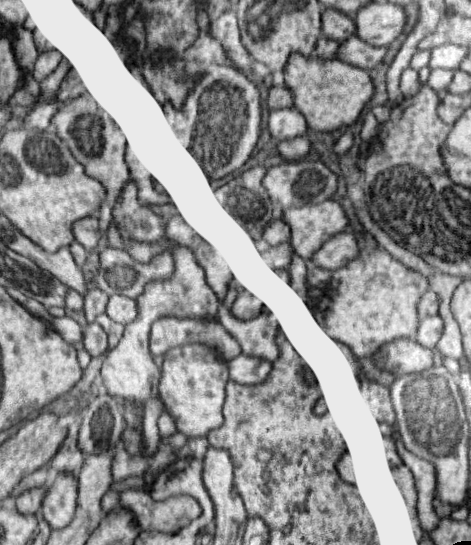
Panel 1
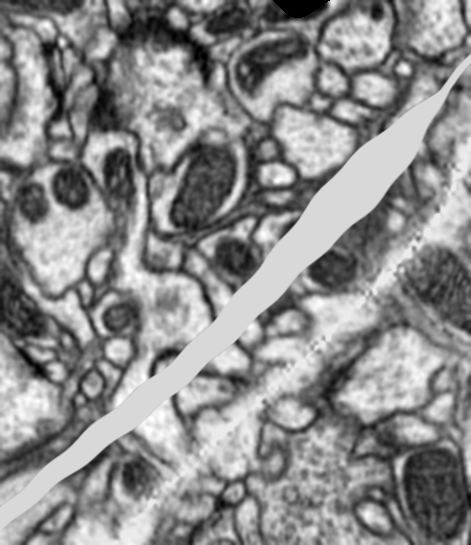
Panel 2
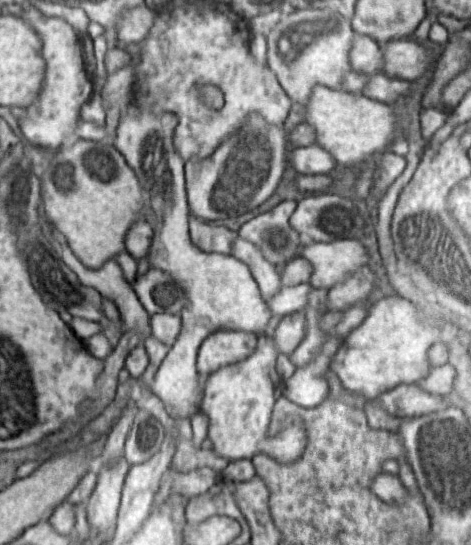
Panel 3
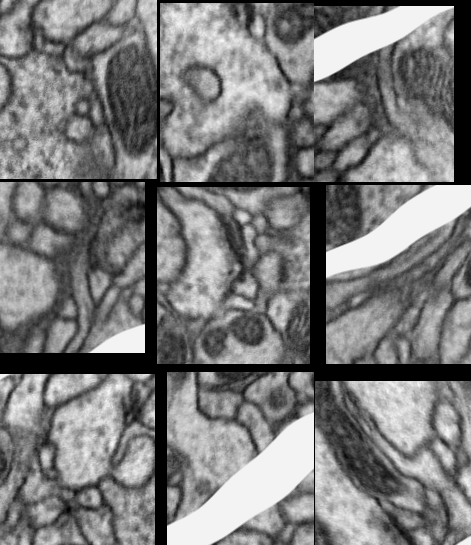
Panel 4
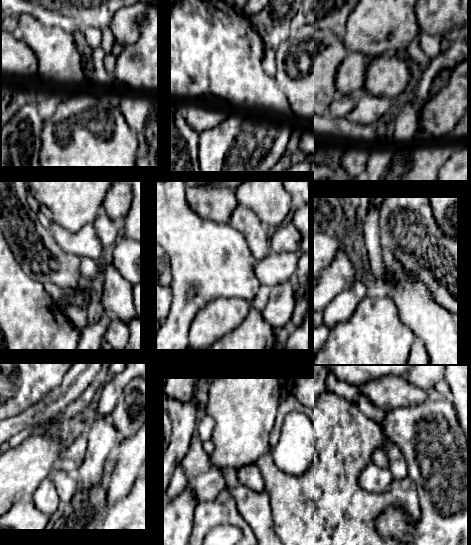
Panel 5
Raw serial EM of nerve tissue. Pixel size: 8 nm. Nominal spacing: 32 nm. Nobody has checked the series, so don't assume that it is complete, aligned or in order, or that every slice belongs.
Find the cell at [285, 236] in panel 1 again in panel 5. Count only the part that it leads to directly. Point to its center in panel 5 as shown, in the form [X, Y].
[287, 238]

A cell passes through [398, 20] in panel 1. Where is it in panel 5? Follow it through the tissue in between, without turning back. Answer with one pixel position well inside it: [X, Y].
[387, 76]

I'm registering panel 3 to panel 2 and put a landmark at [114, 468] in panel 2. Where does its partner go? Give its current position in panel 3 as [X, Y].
[129, 429]

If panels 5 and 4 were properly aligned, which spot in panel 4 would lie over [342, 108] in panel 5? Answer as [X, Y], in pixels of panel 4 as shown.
[16, 234]

